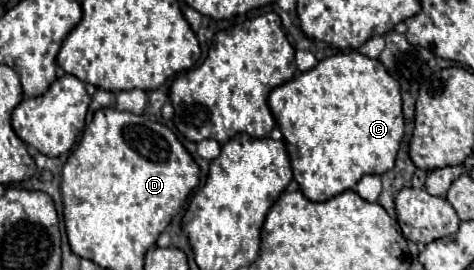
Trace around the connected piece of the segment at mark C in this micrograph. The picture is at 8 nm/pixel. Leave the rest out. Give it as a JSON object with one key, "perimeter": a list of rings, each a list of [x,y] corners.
{"perimeter":[[[348,51],[348,53],[338,53],[338,55],[332,55],[332,57],[326,57],[322,59],[314,69],[306,71],[306,73],[300,73],[296,75],[294,79],[282,83],[280,87],[276,87],[272,93],[270,93],[270,109],[278,121],[278,127],[284,135],[284,141],[286,141],[286,147],[288,147],[288,155],[290,155],[290,161],[292,161],[292,171],[294,171],[294,179],[300,183],[300,191],[312,199],[312,201],[326,201],[342,191],[348,191],[352,189],[360,177],[364,175],[382,175],[386,171],[390,171],[394,167],[394,161],[396,161],[396,153],[398,153],[398,147],[400,147],[400,141],[402,141],[402,135],[404,135],[404,115],[402,115],[402,97],[400,97],[400,87],[398,87],[398,81],[386,71],[386,67],[382,67],[382,61],[380,59],[370,59],[366,55],[362,55],[360,51]]]}

